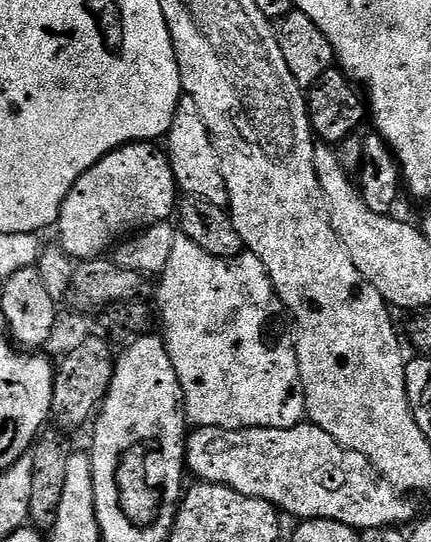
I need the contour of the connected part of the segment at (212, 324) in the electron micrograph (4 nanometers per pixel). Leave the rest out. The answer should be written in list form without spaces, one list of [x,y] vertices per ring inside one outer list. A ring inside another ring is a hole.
[[[179,233],[173,241],[173,253],[169,253],[169,265],[165,265],[158,283],[157,315],[167,326],[167,352],[181,381],[183,406],[192,428],[220,427],[230,431],[246,427],[293,429],[304,422],[302,398],[291,399],[291,390],[299,387],[295,332],[289,322],[287,306],[275,292],[269,273],[258,257],[242,253],[234,259],[218,259],[205,253],[205,249],[188,235]]]

